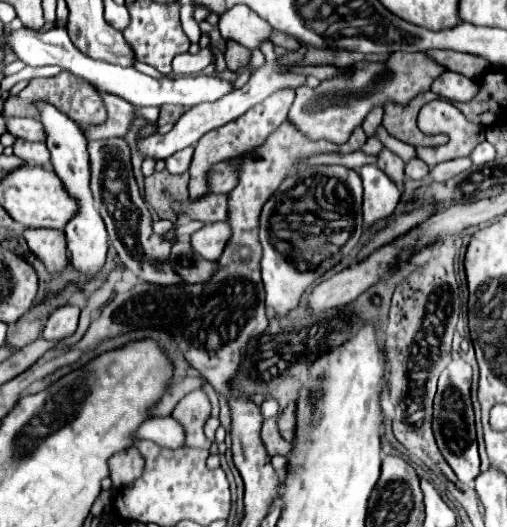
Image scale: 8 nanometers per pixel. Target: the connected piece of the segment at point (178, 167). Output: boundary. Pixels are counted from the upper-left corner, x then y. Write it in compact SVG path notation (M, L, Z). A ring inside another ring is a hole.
M188 147L188 149L182 149L182 151L174 153L174 155L170 155L166 159L166 169L170 173L184 173L184 171L188 171L190 161L192 161L192 153L194 153L194 147Z

